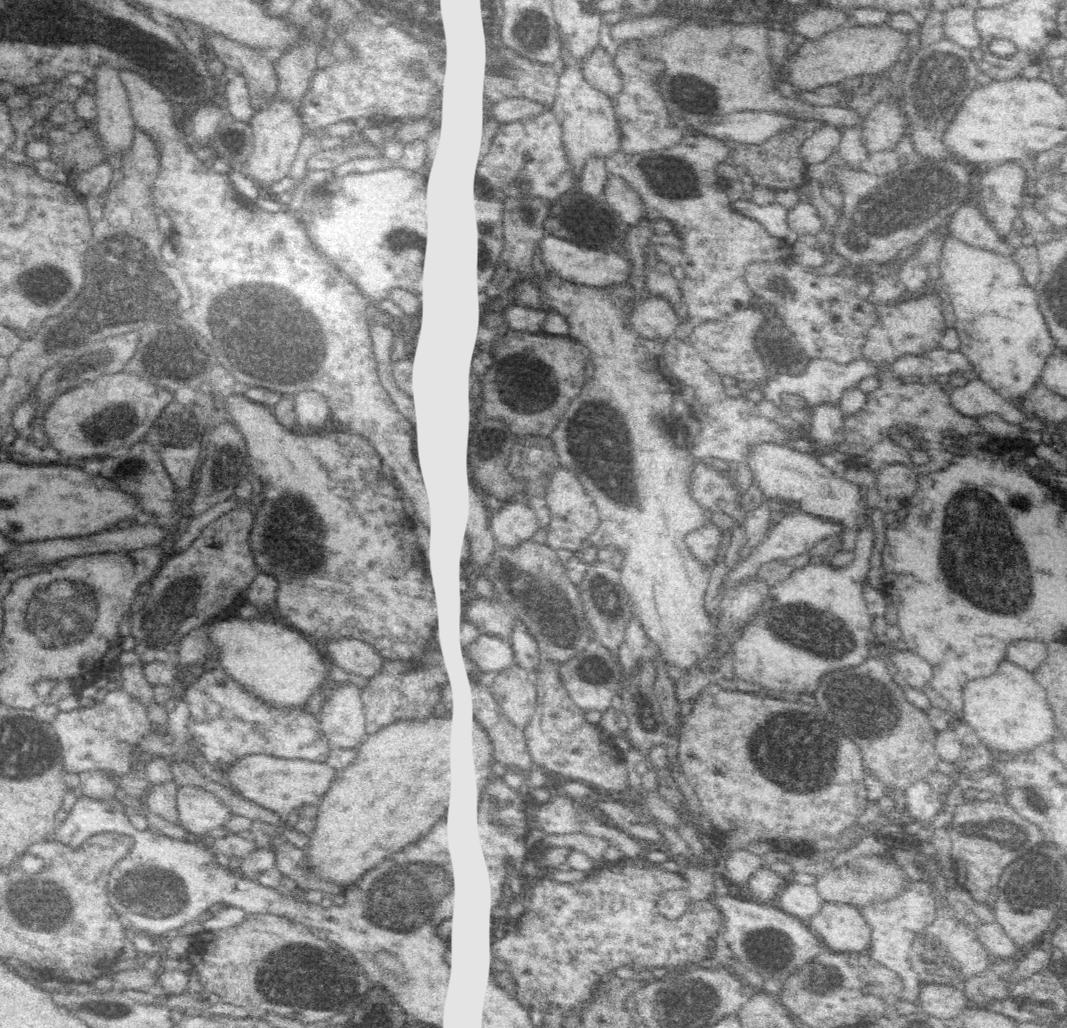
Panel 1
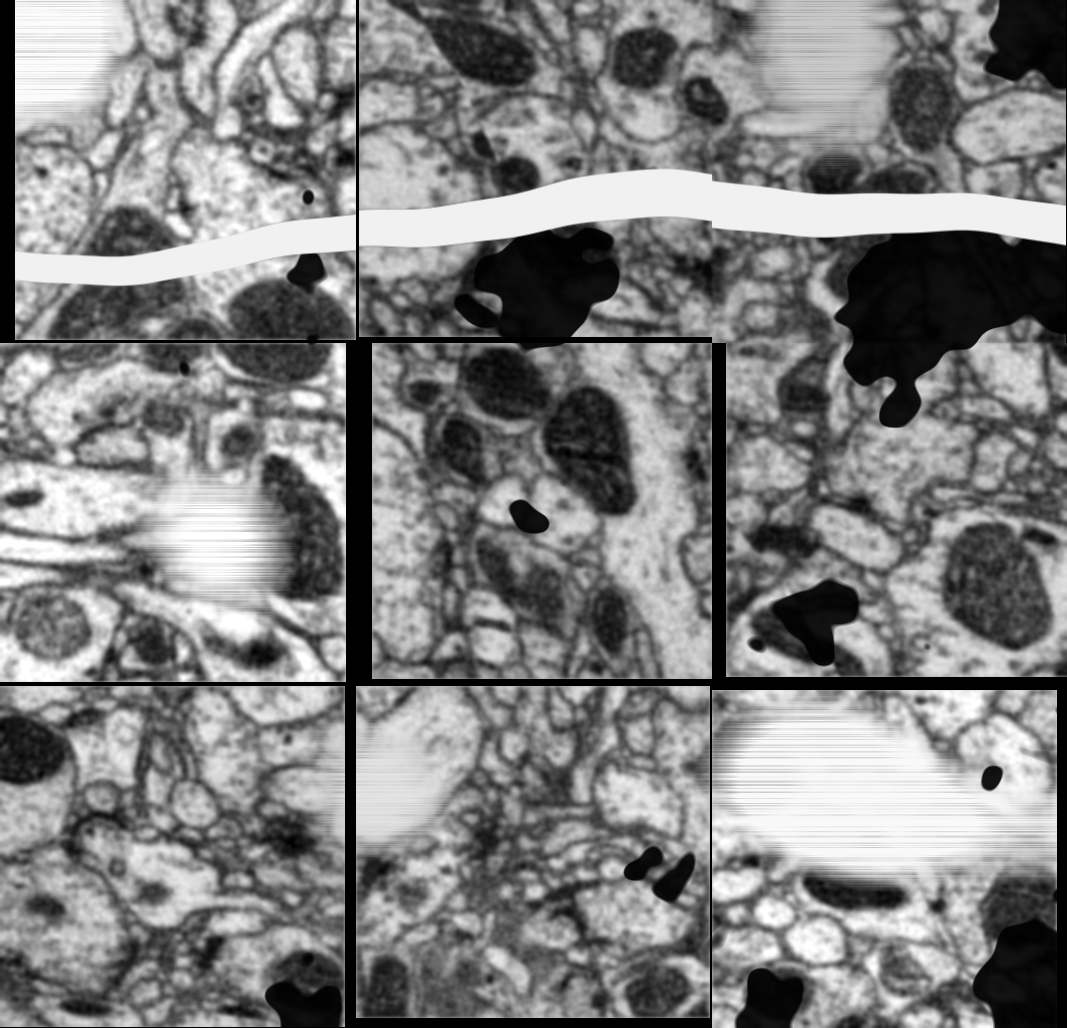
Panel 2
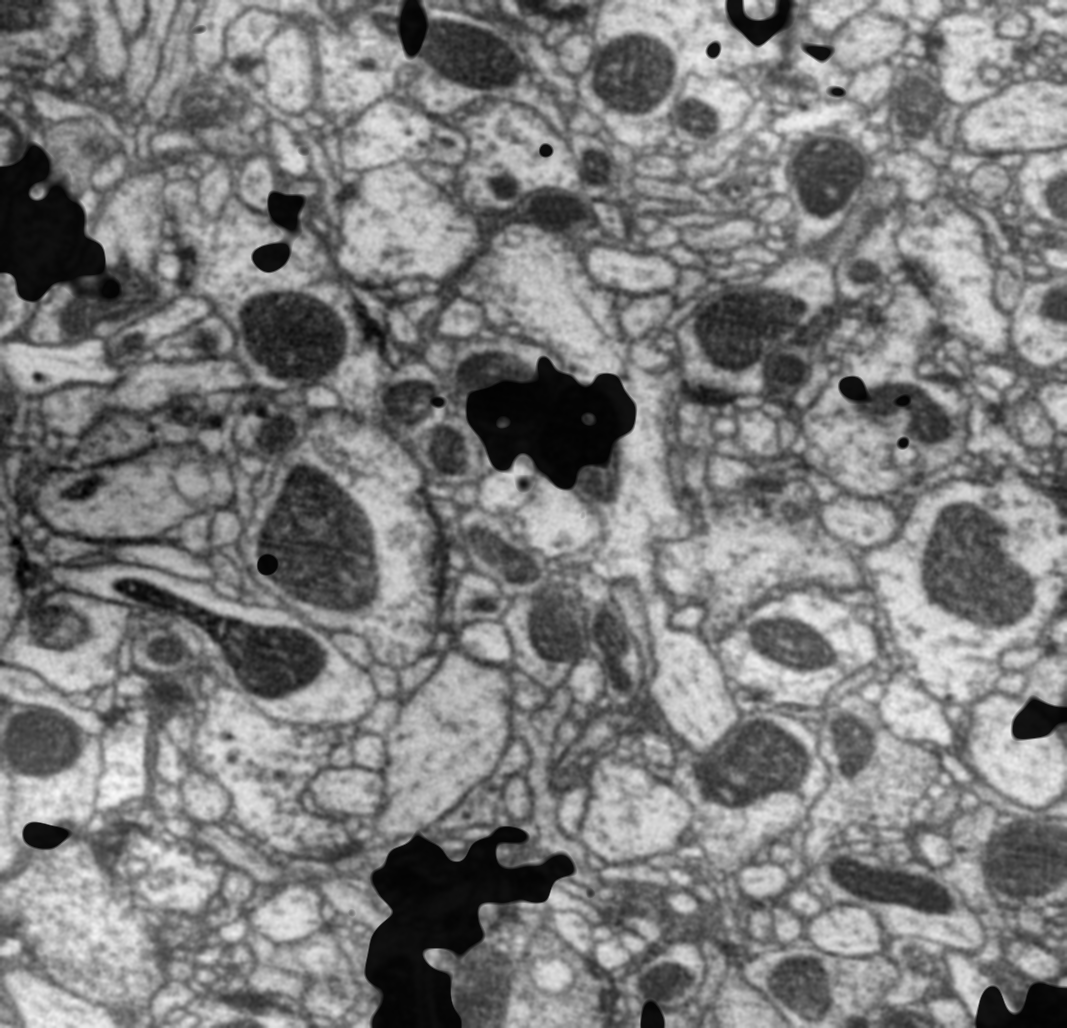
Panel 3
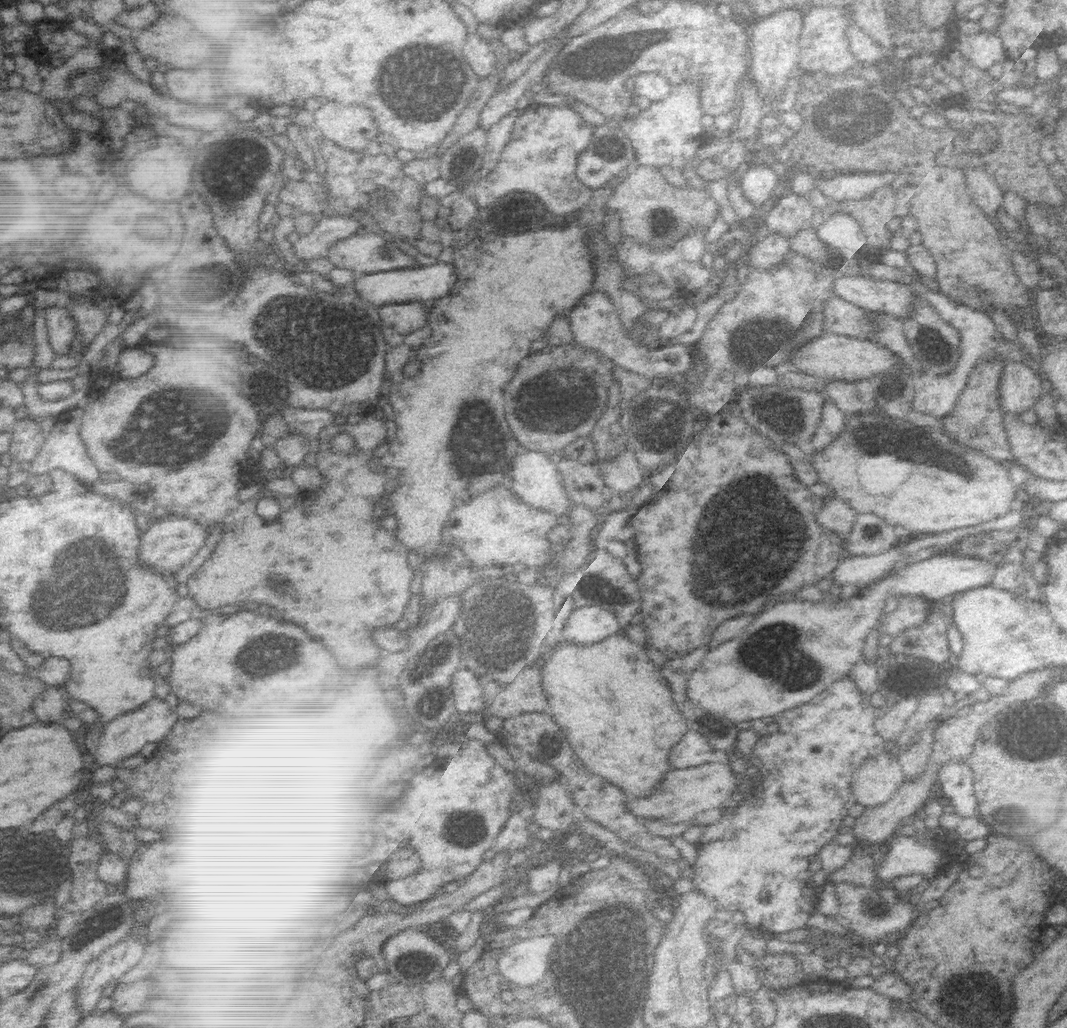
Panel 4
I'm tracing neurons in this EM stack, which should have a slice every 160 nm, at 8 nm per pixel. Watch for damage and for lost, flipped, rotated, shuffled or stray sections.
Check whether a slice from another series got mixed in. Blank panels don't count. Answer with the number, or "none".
none

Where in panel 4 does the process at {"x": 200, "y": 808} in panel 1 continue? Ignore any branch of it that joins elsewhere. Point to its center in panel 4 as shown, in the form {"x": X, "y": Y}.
{"x": 877, "y": 779}

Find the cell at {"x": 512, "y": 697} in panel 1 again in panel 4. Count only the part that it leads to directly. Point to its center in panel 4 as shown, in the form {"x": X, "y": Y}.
{"x": 523, "y": 696}

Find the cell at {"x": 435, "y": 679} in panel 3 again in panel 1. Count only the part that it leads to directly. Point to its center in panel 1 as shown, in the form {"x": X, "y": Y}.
{"x": 406, "y": 777}

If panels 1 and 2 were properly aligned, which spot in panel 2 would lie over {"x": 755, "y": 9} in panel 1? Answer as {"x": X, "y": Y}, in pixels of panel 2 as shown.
{"x": 751, "y": 6}

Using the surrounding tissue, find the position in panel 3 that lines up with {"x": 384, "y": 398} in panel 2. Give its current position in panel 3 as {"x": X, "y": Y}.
{"x": 378, "y": 402}

